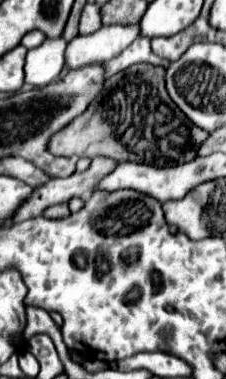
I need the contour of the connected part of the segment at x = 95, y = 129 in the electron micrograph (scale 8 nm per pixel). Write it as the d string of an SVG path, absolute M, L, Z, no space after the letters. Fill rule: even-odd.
M134 64L124 72L118 72L106 80L106 88L102 90L102 96L90 104L90 108L70 124L70 128L64 128L64 132L58 132L54 140L50 140L50 152L54 156L80 156L80 158L96 158L106 156L112 160L132 160L140 164L150 166L178 166L184 162L190 162L198 158L198 148L210 134L186 118L186 114L170 100L166 88L164 88L164 68L156 68L152 64Z

